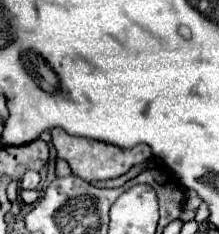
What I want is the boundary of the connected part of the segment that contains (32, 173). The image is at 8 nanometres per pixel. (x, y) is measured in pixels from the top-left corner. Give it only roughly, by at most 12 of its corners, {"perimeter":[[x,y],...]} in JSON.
{"perimeter":[[28,170],[20,180],[20,188],[36,190],[40,174]]}

